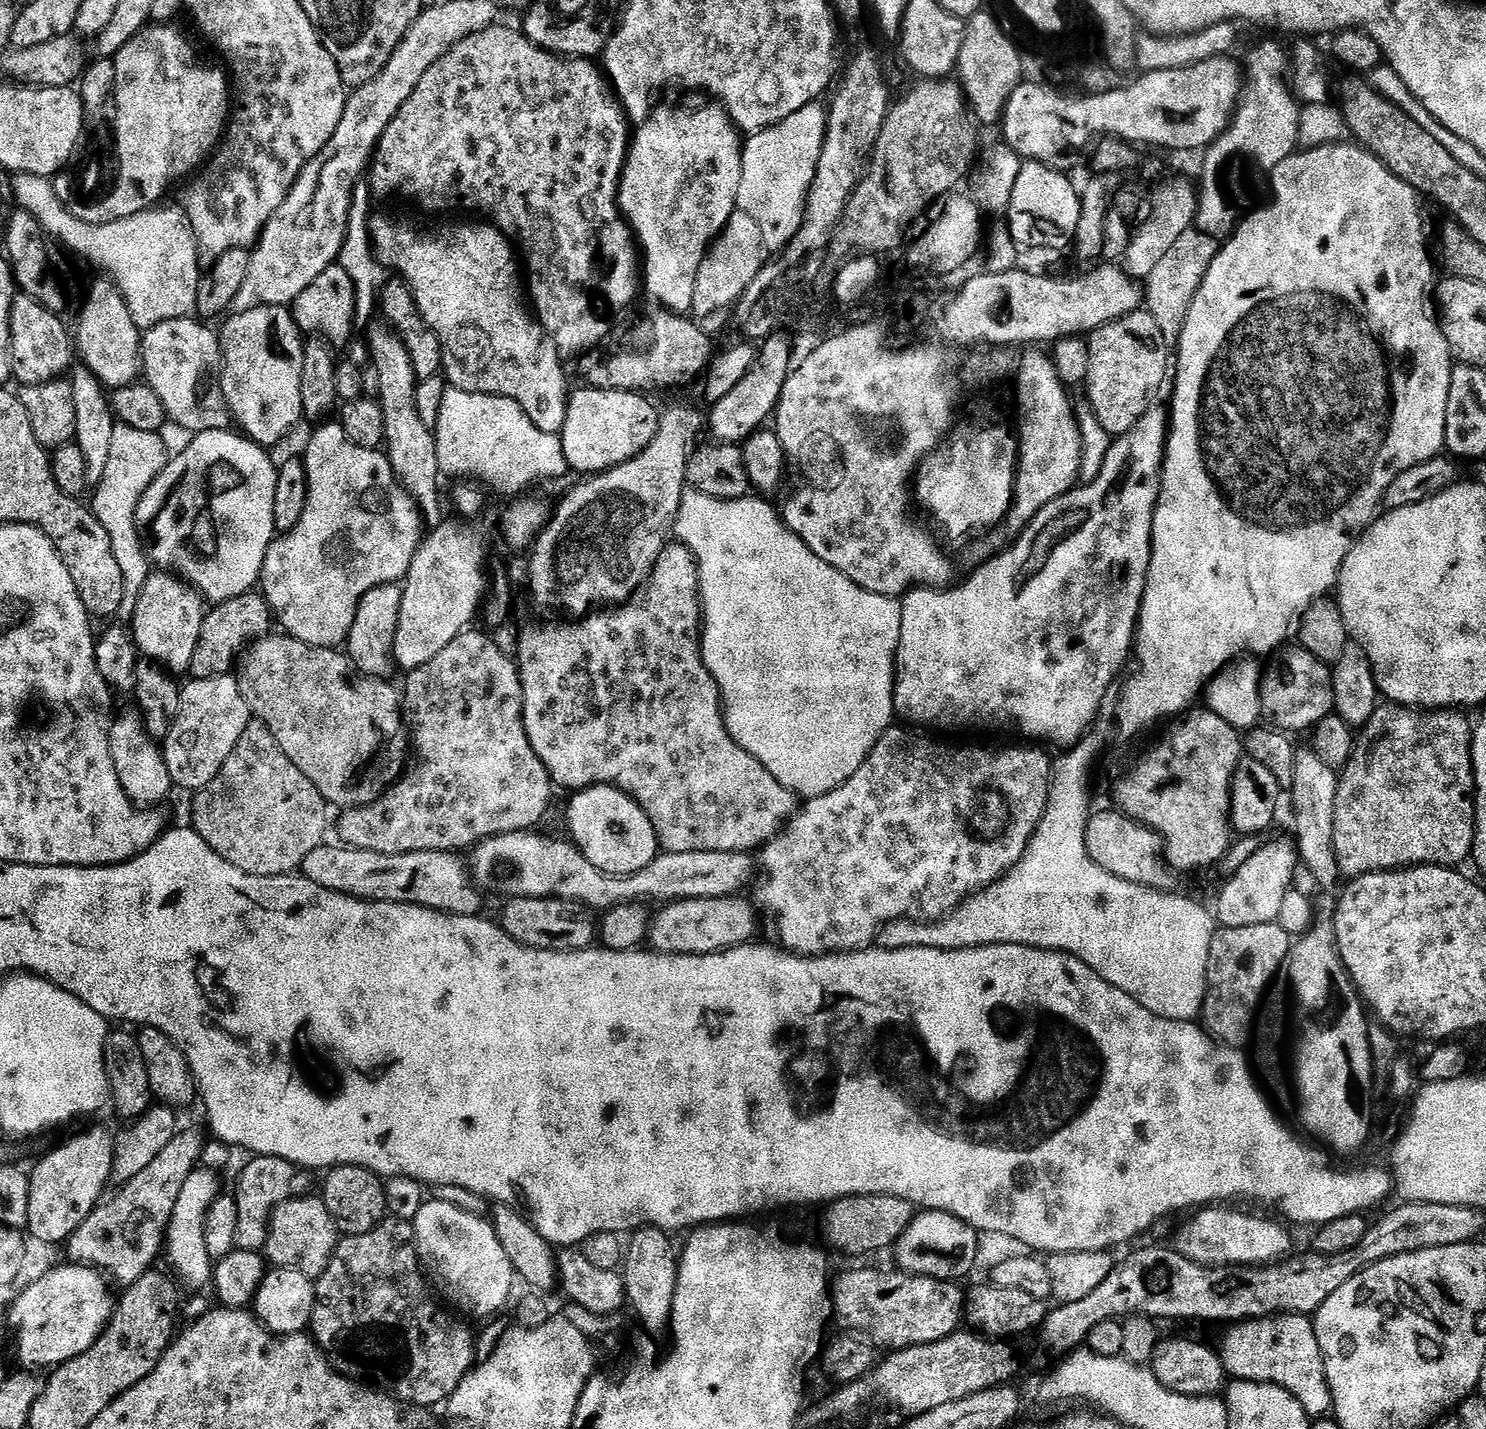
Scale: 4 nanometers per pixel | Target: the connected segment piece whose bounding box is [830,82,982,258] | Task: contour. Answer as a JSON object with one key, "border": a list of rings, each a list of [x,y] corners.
{"border":[[[924,82],[920,89],[906,97],[901,104],[893,103],[884,119],[884,129],[880,132],[879,147],[884,148],[880,168],[870,176],[865,175],[852,192],[840,225],[832,234],[831,251],[843,258],[857,256],[879,257],[887,248],[896,248],[904,240],[908,227],[923,214],[941,201],[949,193],[959,189],[971,173],[978,153],[981,151],[978,121],[959,83]]]}

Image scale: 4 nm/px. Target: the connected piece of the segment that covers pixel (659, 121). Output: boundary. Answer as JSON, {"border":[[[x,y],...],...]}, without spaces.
{"border":[[[723,107],[704,108],[701,112],[691,112],[688,108],[660,108],[649,115],[648,119],[635,129],[634,139],[630,144],[628,163],[624,166],[624,177],[620,179],[620,211],[624,213],[624,219],[632,225],[633,233],[638,237],[639,245],[650,260],[650,288],[654,295],[665,304],[667,311],[672,314],[688,314],[692,311],[692,299],[694,298],[694,278],[698,278],[698,266],[702,266],[702,258],[711,248],[713,240],[720,235],[720,231],[726,226],[728,219],[738,210],[736,199],[738,198],[738,186],[742,186],[742,162],[744,154],[742,144],[728,137],[729,113]]]}

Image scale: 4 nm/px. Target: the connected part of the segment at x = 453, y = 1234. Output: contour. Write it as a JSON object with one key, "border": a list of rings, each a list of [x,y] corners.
{"border":[[[430,1198],[424,1202],[422,1209],[418,1210],[413,1224],[417,1252],[420,1254],[423,1267],[446,1286],[459,1308],[472,1316],[490,1318],[497,1315],[499,1313],[497,1311],[507,1302],[512,1292],[514,1282],[516,1283],[516,1273],[493,1223],[481,1215],[468,1213],[454,1204]]]}

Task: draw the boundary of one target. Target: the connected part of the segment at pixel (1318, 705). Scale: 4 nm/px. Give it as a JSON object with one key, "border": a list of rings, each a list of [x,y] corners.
{"border":[[[1299,646],[1287,648],[1285,647],[1275,657],[1276,665],[1269,672],[1267,669],[1263,677],[1260,686],[1260,697],[1264,703],[1263,715],[1267,719],[1269,716],[1273,720],[1269,721],[1277,729],[1289,734],[1304,731],[1307,733],[1333,711],[1332,668],[1324,661],[1314,658],[1314,654],[1310,654],[1305,648]]]}

